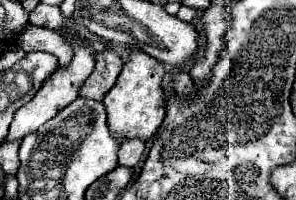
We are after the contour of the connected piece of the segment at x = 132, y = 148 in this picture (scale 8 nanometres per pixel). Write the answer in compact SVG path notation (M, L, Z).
M141 139L125 141L123 147L119 149L119 165L137 167L141 163L143 151L145 151L145 141L141 141Z

